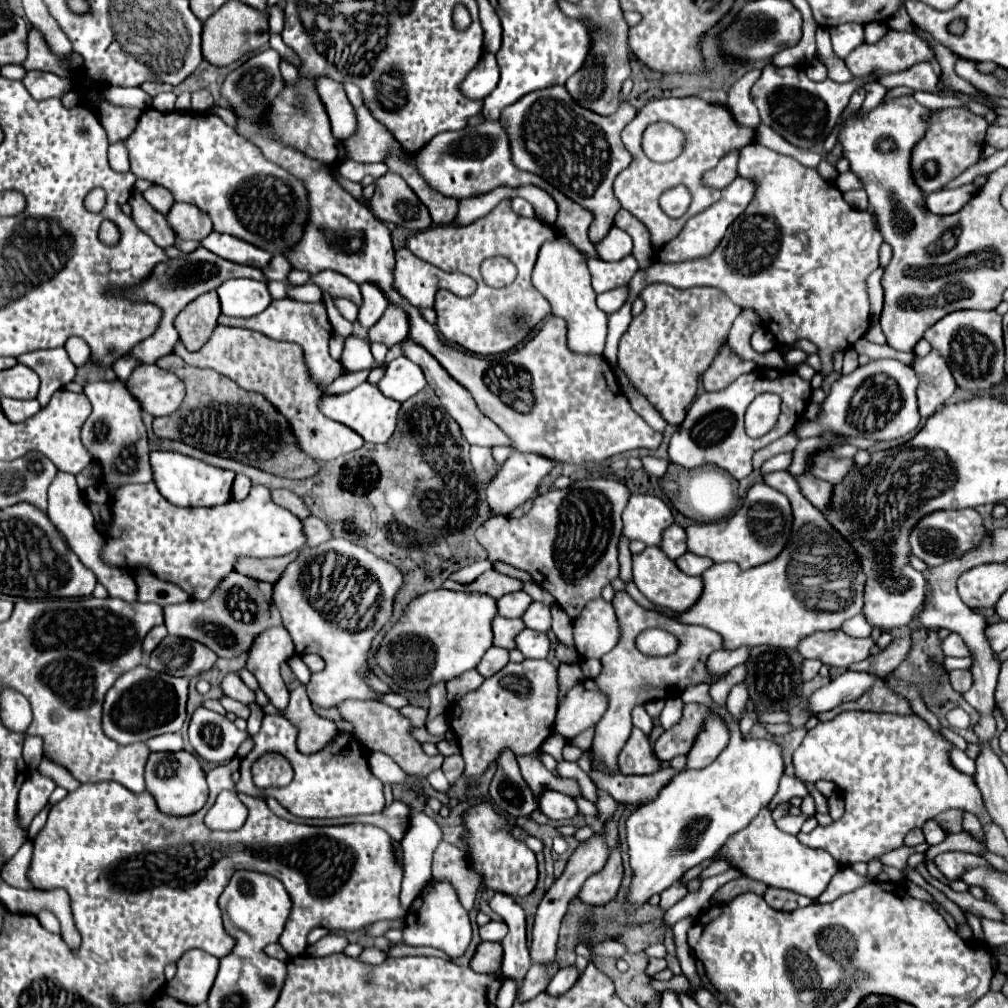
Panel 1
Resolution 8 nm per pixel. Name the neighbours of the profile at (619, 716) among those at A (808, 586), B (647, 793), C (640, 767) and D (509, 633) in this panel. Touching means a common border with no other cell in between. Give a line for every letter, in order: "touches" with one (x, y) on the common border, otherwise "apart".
A: touches (705, 627)
B: touches (611, 773)
C: touches (621, 749)
D: apart

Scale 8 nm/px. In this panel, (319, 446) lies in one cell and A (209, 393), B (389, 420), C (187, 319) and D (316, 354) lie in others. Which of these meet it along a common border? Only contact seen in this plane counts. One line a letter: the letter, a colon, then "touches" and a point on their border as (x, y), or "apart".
A: touches (259, 393)
B: touches (339, 421)
C: touches (201, 346)
D: touches (280, 340)

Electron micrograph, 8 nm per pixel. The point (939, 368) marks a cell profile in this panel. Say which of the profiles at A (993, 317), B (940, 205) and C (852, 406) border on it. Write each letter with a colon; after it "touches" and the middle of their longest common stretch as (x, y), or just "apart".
A: touches (947, 365)
B: apart
C: touches (916, 389)

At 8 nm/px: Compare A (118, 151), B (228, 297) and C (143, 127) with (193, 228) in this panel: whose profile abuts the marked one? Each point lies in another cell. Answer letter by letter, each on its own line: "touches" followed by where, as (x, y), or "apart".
A: apart
B: apart
C: touches (199, 209)

